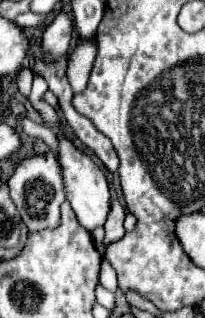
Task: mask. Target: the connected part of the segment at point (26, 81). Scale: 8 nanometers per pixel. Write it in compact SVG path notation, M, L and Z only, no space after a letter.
M20 69L18 77L16 77L16 83L18 83L18 89L22 95L30 95L30 89L32 89L32 71L30 69Z

